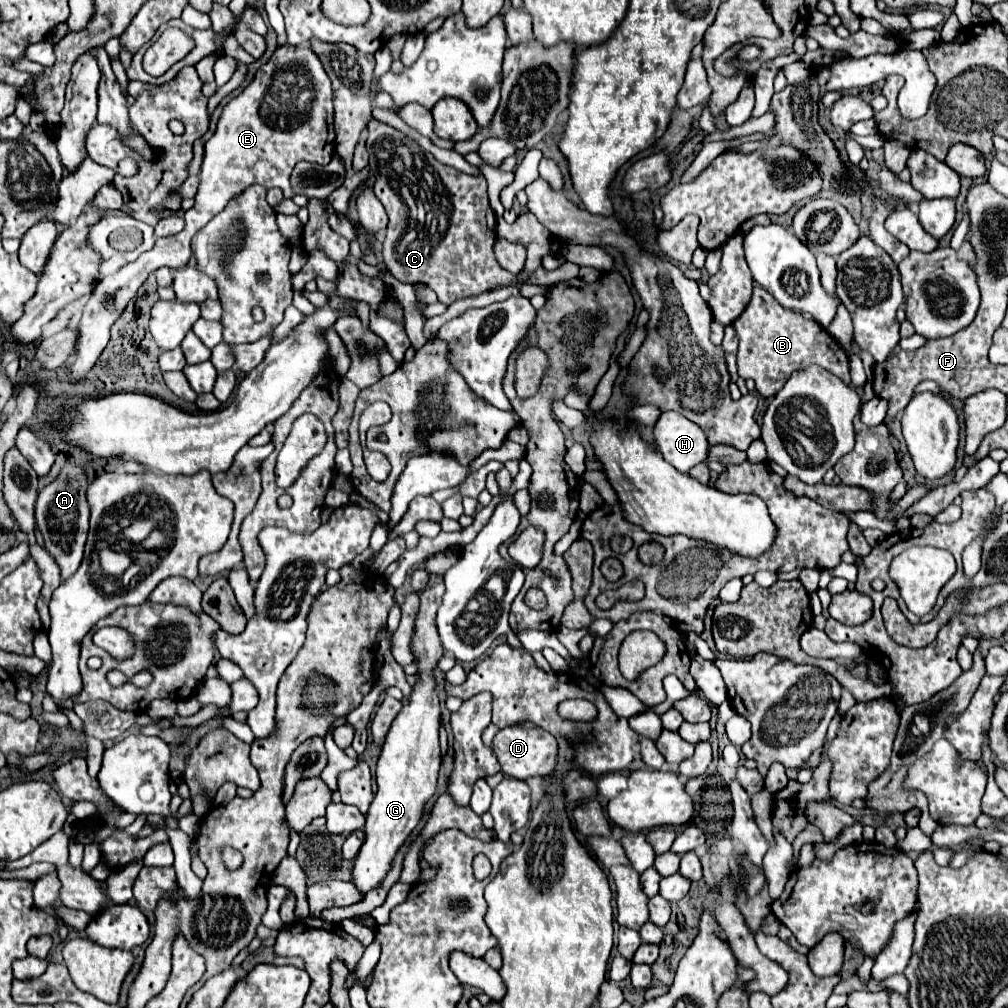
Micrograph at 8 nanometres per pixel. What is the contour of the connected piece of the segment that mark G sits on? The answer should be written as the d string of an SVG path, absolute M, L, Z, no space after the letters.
M433 582L425 590L419 592L421 604L419 604L419 612L417 612L417 618L415 618L415 630L419 634L425 634L425 636L415 636L415 632L413 632L413 640L411 640L411 652L413 652L413 658L417 662L417 684L413 686L411 696L403 704L403 710L393 720L393 724L389 728L389 734L387 734L387 738L383 742L381 756L379 756L377 774L375 774L379 790L375 794L375 800L373 800L371 808L369 808L367 822L365 822L365 844L361 846L361 850L357 854L355 868L353 868L353 884L361 892L369 892L369 890L373 890L373 888L379 886L379 882L385 878L387 870L391 868L391 860L395 858L399 846L409 838L411 830L419 824L425 802L435 794L437 772L439 772L439 766L441 766L441 748L439 748L441 706L439 706L439 694L437 694L437 680L435 680L433 672L437 668L437 662L443 658L443 644L441 644L439 636L431 636L431 634L437 632L435 614L437 614L437 608L441 606L441 594L443 592L445 592L443 582Z

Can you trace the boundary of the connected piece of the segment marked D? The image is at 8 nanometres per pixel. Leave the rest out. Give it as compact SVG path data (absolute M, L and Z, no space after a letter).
M531 722L499 730L497 736L493 738L493 752L503 768L503 774L519 780L527 780L531 776L549 778L553 776L557 766L557 740L549 732L541 730Z

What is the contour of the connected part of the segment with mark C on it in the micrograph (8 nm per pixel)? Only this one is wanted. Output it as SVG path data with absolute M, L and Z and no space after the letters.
M369 120L367 130L369 130L369 136L367 136L369 168L375 176L373 190L389 216L387 236L383 242L383 258L385 258L387 270L399 282L427 284L431 290L435 290L439 302L443 302L445 306L453 304L459 298L487 292L495 286L519 284L521 280L515 280L511 272L503 270L493 254L493 244L497 240L495 236L497 220L495 220L495 212L489 206L485 178L471 176L437 162L433 154L421 150L421 146L415 140L411 140L403 132L383 122Z

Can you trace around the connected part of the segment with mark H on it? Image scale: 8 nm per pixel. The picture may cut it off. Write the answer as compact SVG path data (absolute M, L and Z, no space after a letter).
M663 412L655 424L655 444L663 458L681 472L707 460L707 434L677 412Z

